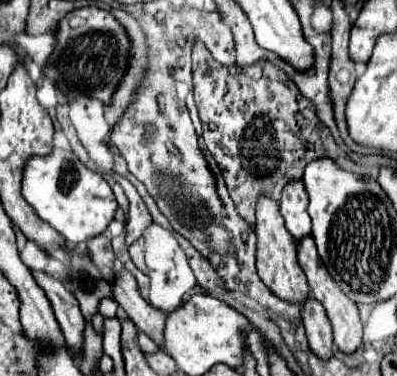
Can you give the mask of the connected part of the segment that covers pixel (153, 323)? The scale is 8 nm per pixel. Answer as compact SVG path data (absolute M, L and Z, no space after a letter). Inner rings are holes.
M118 265L118 283L114 283L112 289L114 289L114 299L128 313L134 325L140 331L144 331L158 347L162 347L162 339L164 339L162 331L166 327L166 315L150 307L148 301L142 299L136 279L122 265Z

